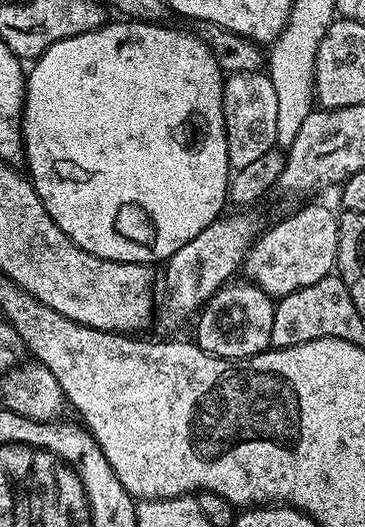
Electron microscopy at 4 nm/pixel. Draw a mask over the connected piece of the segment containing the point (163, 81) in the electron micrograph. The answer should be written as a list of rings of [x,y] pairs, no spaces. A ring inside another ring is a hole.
[[[109,21],[109,22],[107,22],[107,23],[105,23],[105,24],[104,24],[104,26],[103,26],[103,27],[99,27],[99,28],[98,28],[98,29],[94,29],[94,30],[93,30],[93,31],[91,31],[91,32],[90,32],[90,33],[78,33],[78,37],[66,37],[66,41],[58,41],[58,42],[57,42],[57,43],[55,43],[55,44],[54,44],[54,45],[50,45],[50,49],[46,49],[46,53],[42,53],[42,54],[41,54],[41,55],[40,55],[40,58],[39,58],[39,59],[37,59],[37,60],[35,60],[35,62],[33,62],[33,63],[32,63],[32,64],[31,64],[31,67],[32,67],[32,71],[31,71],[31,67],[30,67],[30,70],[29,70],[29,71],[28,71],[28,72],[27,72],[27,75],[26,75],[26,82],[25,82],[25,85],[24,85],[24,117],[23,117],[23,120],[22,120],[22,126],[23,126],[23,129],[24,129],[24,153],[23,153],[23,158],[24,158],[24,159],[25,159],[25,160],[27,160],[27,159],[28,159],[28,171],[27,171],[27,170],[26,170],[26,175],[27,175],[27,178],[29,178],[29,179],[31,179],[31,181],[32,181],[32,184],[33,184],[33,185],[34,185],[34,189],[35,189],[35,190],[36,190],[36,192],[37,192],[37,193],[38,193],[38,197],[39,197],[39,198],[40,198],[40,200],[41,200],[41,201],[42,201],[42,205],[46,205],[46,213],[50,213],[50,217],[54,217],[54,225],[58,225],[58,229],[62,229],[62,233],[66,233],[66,237],[70,237],[70,241],[74,241],[74,242],[75,242],[75,243],[76,243],[76,244],[78,244],[78,246],[80,246],[80,247],[81,247],[81,248],[82,248],[82,249],[86,249],[86,253],[94,253],[94,254],[95,254],[95,255],[97,255],[97,256],[98,256],[98,257],[102,257],[102,258],[103,258],[103,259],[109,259],[109,260],[110,260],[110,261],[122,261],[122,262],[123,262],[123,263],[147,263],[147,264],[149,264],[149,265],[160,265],[160,264],[163,264],[163,263],[164,263],[164,262],[165,262],[165,261],[167,261],[167,260],[168,260],[168,258],[170,258],[170,256],[171,256],[171,255],[173,255],[173,254],[174,254],[174,253],[178,253],[178,249],[182,249],[182,245],[186,245],[186,241],[194,241],[194,237],[198,237],[198,233],[202,233],[202,229],[206,229],[206,225],[210,225],[210,224],[211,224],[211,223],[212,223],[212,222],[214,222],[214,220],[216,220],[216,219],[218,219],[218,218],[221,218],[221,215],[222,215],[222,212],[223,212],[223,211],[224,211],[224,210],[225,210],[225,208],[224,208],[224,209],[223,209],[223,207],[224,207],[224,203],[225,203],[225,204],[227,204],[227,203],[228,203],[228,202],[229,202],[229,197],[228,197],[228,181],[229,181],[229,178],[230,178],[230,168],[229,168],[229,165],[228,165],[228,150],[227,150],[227,149],[226,149],[226,121],[225,121],[225,120],[224,120],[224,114],[223,114],[223,113],[222,113],[222,93],[223,93],[223,92],[224,92],[224,81],[225,81],[225,78],[226,78],[226,75],[225,75],[225,72],[223,72],[223,71],[221,71],[221,70],[220,70],[220,66],[219,66],[219,65],[218,65],[218,61],[214,61],[214,53],[210,53],[210,49],[209,49],[209,48],[208,48],[208,46],[207,46],[207,45],[206,45],[206,44],[204,44],[204,41],[203,41],[203,39],[201,39],[201,38],[200,38],[200,36],[199,36],[199,34],[196,34],[196,33],[193,33],[193,32],[192,32],[192,35],[191,35],[191,33],[190,33],[190,32],[188,32],[188,31],[175,31],[175,29],[174,29],[174,28],[172,28],[172,27],[164,27],[164,26],[168,26],[168,25],[161,25],[161,24],[160,24],[160,23],[142,23],[142,22],[139,22],[139,21],[120,21],[120,22],[124,22],[124,23],[115,23],[115,21]]]

